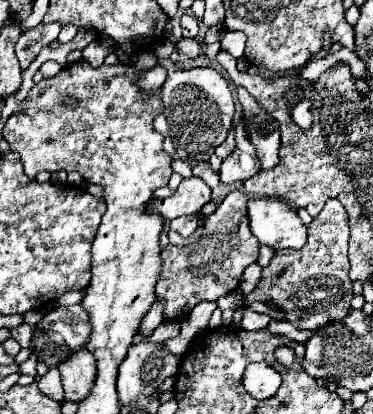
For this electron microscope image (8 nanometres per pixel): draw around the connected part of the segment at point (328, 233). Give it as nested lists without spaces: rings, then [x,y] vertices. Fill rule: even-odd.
[[[327,200],[323,210],[309,224],[309,240],[301,250],[279,250],[271,264],[263,268],[263,276],[255,290],[245,296],[245,306],[253,312],[287,320],[297,328],[317,332],[333,320],[347,316],[353,298],[353,282],[349,280],[347,258],[347,212],[339,200]]]

